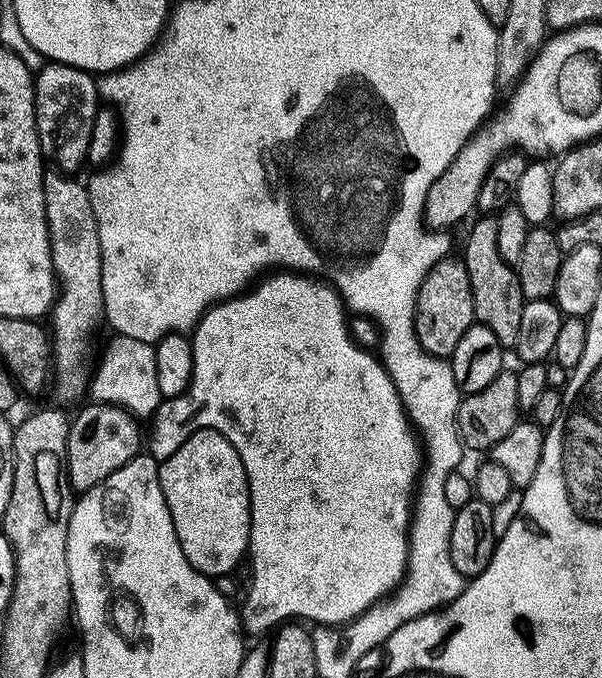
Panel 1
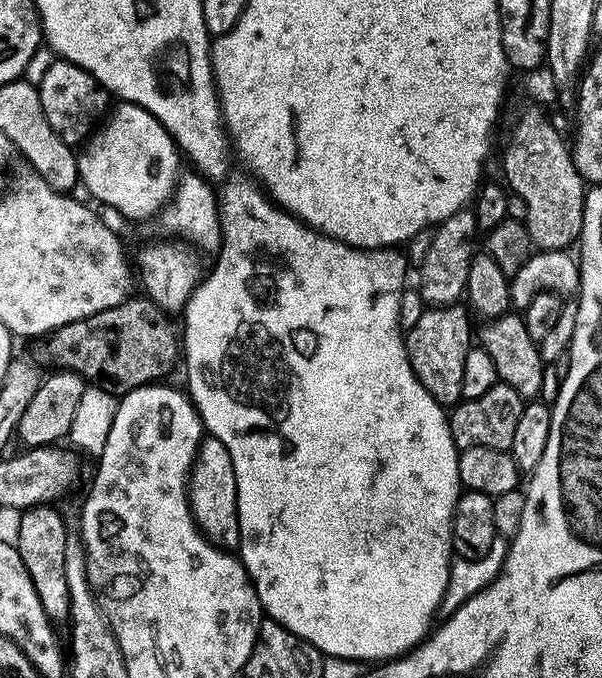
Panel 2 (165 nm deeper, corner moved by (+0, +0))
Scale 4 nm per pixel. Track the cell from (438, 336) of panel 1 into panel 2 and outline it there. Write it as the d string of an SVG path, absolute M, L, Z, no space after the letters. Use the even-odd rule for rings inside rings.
M464 306L429 307L420 316L420 321L407 333L406 343L410 366L430 395L446 410L455 409L464 400L463 378L466 358L474 349L474 328L468 321L470 312Z

